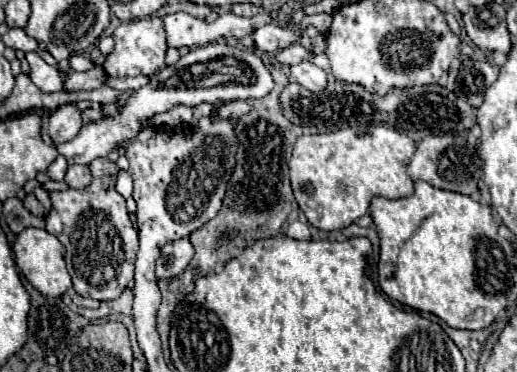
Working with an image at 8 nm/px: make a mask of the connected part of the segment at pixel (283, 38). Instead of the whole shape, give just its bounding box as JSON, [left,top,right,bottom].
[253,23,301,53]

